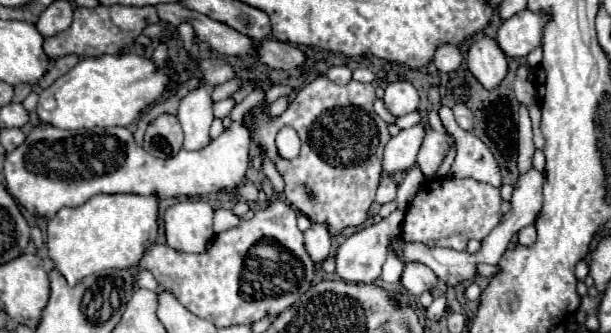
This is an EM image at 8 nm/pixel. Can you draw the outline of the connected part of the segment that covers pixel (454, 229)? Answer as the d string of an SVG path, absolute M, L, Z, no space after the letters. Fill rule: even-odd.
M446 176L424 182L406 210L402 222L402 238L406 242L422 242L428 246L442 246L462 252L466 250L466 242L462 240L482 240L496 228L496 224L502 218L500 204L500 190L474 178ZM452 236L456 236L456 240L460 238L460 242L454 242Z

